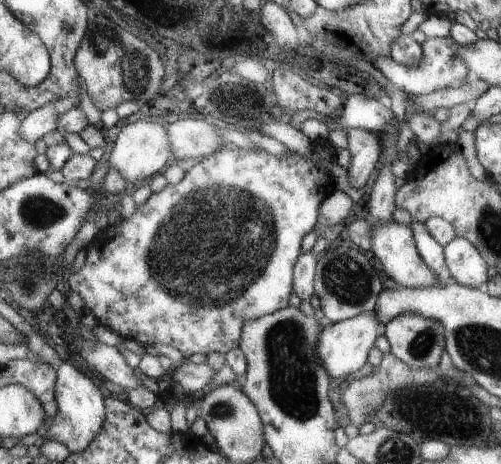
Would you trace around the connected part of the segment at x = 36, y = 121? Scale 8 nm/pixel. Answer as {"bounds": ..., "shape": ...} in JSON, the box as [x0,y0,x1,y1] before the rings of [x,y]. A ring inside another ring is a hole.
{"bounds":[20,102,66,143],"shape":[[[52,102],[42,110],[37,110],[20,117],[22,122],[22,134],[35,143],[36,140],[42,139],[48,132],[54,132],[66,112],[58,110],[58,104]]]}

